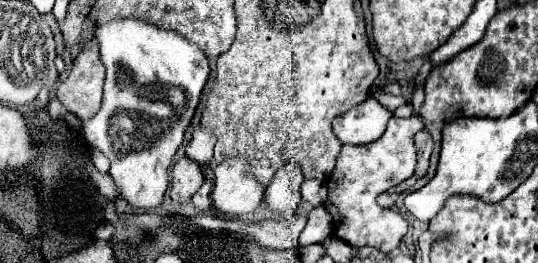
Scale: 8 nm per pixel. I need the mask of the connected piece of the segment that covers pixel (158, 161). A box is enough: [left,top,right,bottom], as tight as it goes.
[82,18,208,208]

